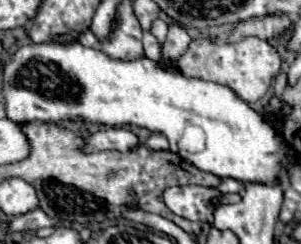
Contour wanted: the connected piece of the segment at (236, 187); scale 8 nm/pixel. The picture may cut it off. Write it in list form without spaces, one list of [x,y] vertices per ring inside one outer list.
[[[227,178],[222,180],[222,182],[219,184],[219,191],[221,193],[240,193],[245,189],[245,184],[232,179],[232,178]]]

